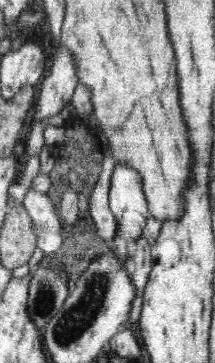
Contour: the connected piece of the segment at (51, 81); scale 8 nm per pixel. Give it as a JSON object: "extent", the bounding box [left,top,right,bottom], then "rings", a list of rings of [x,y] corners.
{"extent":[33,47,79,122],"rings":[[[59,47],[49,74],[41,83],[33,122],[59,115],[79,83],[74,57],[67,48]]]}

